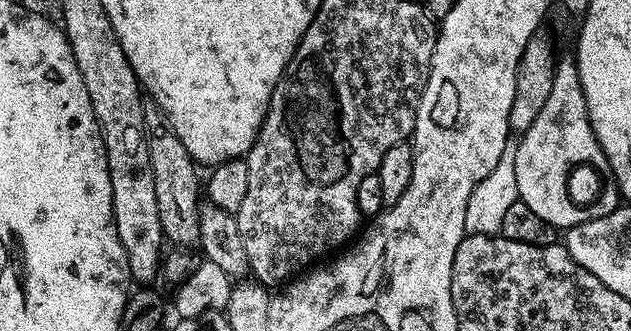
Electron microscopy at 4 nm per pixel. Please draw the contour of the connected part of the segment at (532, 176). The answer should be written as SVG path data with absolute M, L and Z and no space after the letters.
M560 59L556 63L553 78L555 88L549 90L549 102L541 114L537 114L533 126L529 126L529 130L522 133L515 144L519 199L556 230L566 230L579 223L589 222L592 218L581 206L567 203L565 177L569 169L577 162L589 162L592 158L603 160L603 151L587 117L585 94L576 72L574 59Z

